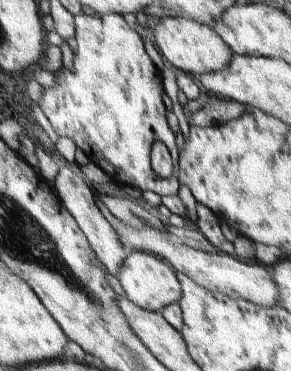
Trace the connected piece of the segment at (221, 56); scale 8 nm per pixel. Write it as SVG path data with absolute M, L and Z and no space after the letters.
M162 17L156 27L152 29L154 43L158 51L162 53L164 61L168 67L176 67L184 73L190 73L192 77L202 75L202 73L212 73L220 71L232 57L230 47L214 33L212 27L202 25L192 19L180 19L180 17Z

